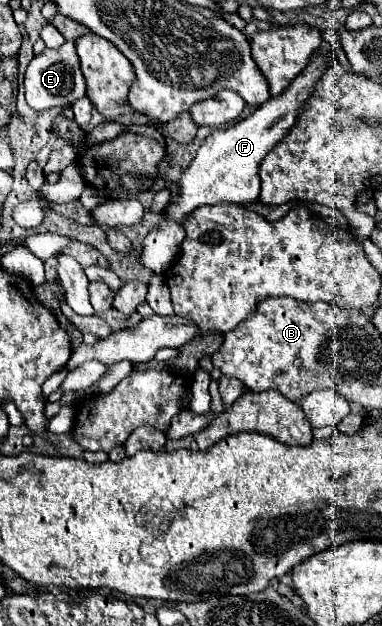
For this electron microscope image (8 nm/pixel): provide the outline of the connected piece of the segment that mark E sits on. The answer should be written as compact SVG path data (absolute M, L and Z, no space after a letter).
M66 42L60 50L46 48L40 56L34 56L26 70L24 88L26 88L26 102L34 110L48 110L54 106L70 106L76 100L84 98L86 82L84 82L82 70L80 70L80 62L76 58L74 42Z

